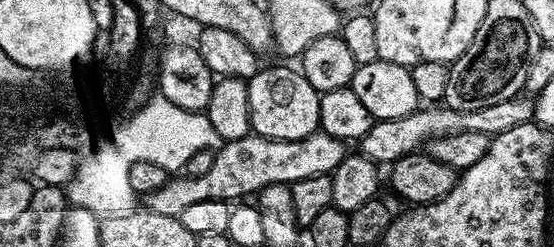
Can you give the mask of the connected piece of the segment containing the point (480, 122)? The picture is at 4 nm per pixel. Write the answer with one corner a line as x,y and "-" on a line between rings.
522,99
496,102
496,106
488,106
475,112
457,112
455,108
449,106
422,106
404,118
377,121
370,127
368,134
362,136
361,155
373,160
379,166
389,166
394,161
402,160
419,151
427,142
461,136
463,132
482,132
491,138
499,136
504,130
512,130
512,126
529,124
534,120
535,105

